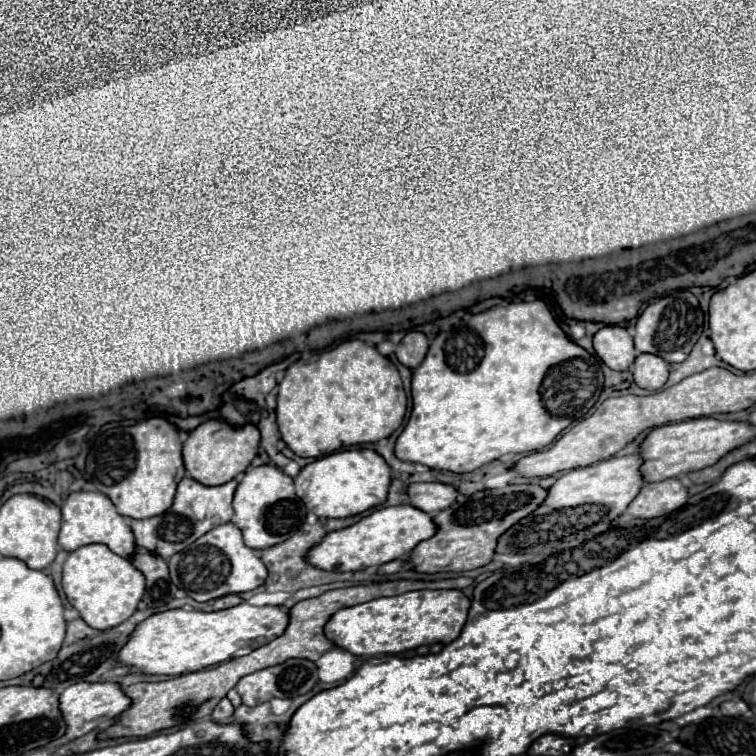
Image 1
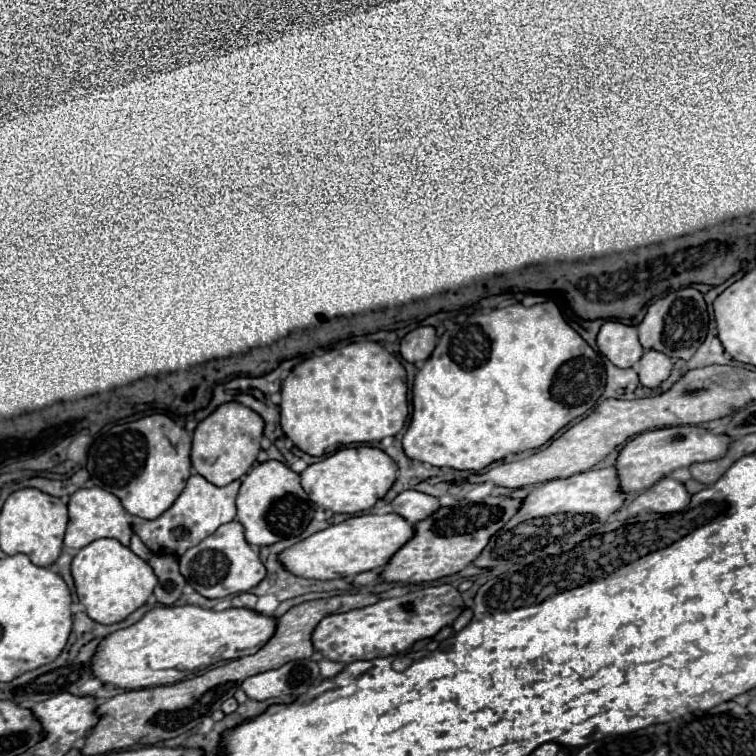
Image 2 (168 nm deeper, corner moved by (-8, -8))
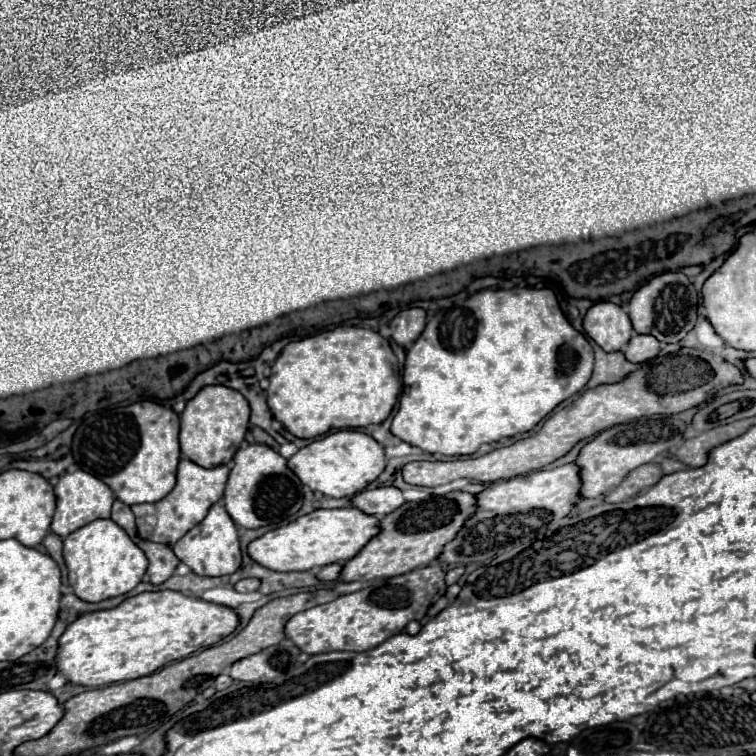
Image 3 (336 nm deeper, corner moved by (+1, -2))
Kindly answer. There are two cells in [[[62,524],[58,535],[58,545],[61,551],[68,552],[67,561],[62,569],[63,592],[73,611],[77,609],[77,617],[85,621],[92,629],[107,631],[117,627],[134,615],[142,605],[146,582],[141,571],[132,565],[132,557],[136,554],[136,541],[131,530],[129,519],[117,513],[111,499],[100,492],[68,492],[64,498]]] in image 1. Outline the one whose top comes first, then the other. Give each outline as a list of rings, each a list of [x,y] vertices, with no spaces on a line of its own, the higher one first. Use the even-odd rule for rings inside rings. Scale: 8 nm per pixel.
[[[68,492],[64,498],[62,524],[58,535],[58,545],[61,551],[71,553],[78,547],[99,543],[109,547],[111,552],[123,559],[132,560],[136,554],[136,541],[131,530],[129,519],[117,513],[111,499],[100,492]]]
[[[99,543],[78,547],[68,555],[62,567],[62,589],[73,611],[79,611],[77,617],[89,627],[107,631],[124,623],[141,607],[146,582],[143,573],[132,565],[132,560],[123,559]]]

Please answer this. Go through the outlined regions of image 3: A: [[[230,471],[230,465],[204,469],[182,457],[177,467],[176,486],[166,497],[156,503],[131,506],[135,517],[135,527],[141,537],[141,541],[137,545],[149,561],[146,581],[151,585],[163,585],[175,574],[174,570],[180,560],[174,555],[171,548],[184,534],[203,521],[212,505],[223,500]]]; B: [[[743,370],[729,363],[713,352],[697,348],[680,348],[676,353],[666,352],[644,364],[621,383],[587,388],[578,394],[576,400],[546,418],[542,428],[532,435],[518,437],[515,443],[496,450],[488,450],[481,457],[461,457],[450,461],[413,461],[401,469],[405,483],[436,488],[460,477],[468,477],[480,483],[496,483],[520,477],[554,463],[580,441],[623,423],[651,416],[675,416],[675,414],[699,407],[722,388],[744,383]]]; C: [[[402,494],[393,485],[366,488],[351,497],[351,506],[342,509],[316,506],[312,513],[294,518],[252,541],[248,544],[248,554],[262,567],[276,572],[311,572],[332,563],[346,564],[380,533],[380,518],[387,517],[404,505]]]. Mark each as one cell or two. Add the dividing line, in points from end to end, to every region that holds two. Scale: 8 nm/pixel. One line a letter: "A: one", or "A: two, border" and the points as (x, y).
A: two, border (141, 540), (152, 540), (168, 544), (171, 547)
B: one
C: two, border (351, 506), (353, 505), (379, 518)

